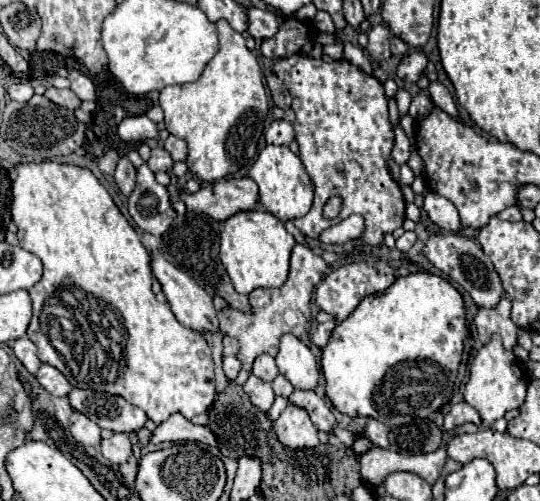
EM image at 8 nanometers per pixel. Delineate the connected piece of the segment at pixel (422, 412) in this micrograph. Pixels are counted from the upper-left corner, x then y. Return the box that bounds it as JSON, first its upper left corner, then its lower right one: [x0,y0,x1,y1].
[322,271,468,427]

